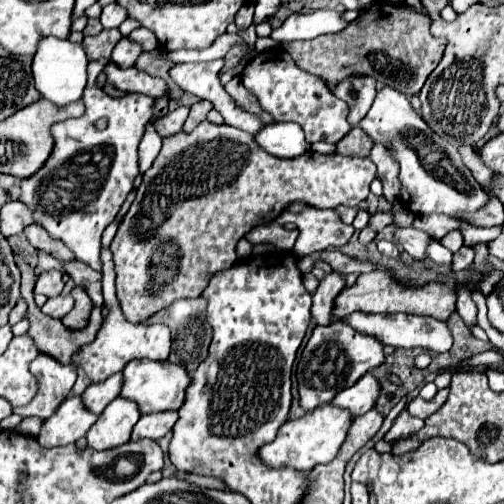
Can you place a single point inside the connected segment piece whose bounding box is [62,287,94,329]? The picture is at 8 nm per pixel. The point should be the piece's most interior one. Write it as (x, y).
(77, 318)

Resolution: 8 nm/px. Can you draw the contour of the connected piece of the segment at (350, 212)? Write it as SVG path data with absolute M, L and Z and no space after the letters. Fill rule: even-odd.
M362 201L358 207L334 207L334 211L340 215L340 219L342 219L344 223L352 223L354 217L356 217L356 211L358 211L360 207L366 207L366 201Z

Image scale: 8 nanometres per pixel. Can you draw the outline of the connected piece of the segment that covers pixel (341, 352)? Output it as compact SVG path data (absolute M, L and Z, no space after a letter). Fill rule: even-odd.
M334 321L332 325L326 327L318 325L302 351L296 369L300 407L306 411L314 411L316 407L330 403L342 389L354 385L362 375L366 375L382 361L384 361L382 343L378 343L374 337L352 329L344 321Z

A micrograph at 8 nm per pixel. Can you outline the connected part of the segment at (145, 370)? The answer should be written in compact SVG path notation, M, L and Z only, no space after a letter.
M130 361L124 369L124 385L120 397L134 401L140 409L140 413L156 413L156 411L178 411L184 403L184 391L186 385L190 383L190 375L186 375L186 369L182 365L172 365L172 363L160 363L160 361Z

